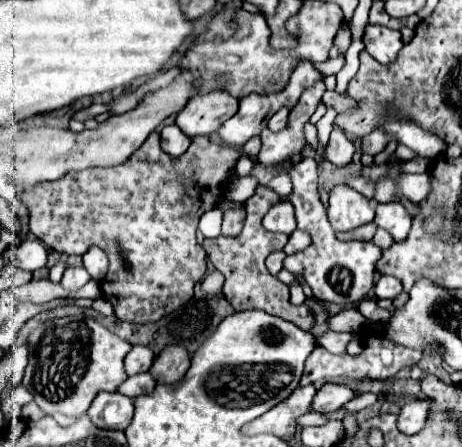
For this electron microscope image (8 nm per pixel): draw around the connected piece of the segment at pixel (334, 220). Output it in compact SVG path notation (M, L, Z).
M336 185L330 193L328 221L334 231L350 231L374 221L374 203L348 185Z

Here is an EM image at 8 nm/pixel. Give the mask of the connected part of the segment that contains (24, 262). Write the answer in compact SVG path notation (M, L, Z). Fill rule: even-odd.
M22 239L12 249L8 249L4 253L4 257L6 257L6 263L12 263L18 269L36 271L36 269L42 269L46 265L46 261L48 261L48 249L40 241Z

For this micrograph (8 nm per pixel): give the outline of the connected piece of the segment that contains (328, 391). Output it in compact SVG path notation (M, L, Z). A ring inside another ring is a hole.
M324 383L312 401L312 409L318 413L338 411L346 401L354 397L354 391L344 383Z

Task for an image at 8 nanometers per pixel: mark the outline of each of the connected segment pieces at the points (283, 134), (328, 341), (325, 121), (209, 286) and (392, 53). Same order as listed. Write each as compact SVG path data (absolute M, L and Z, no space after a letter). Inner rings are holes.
M316 81L312 89L306 89L300 95L298 105L288 115L286 129L272 133L268 127L260 133L262 149L258 155L258 163L264 167L276 167L290 161L294 155L300 155L306 147L304 125L310 121L310 115L316 111L322 95L326 91L324 81Z
M328 331L328 333L324 333L322 337L318 337L318 343L320 343L324 349L328 349L330 353L334 353L334 355L342 355L342 353L346 351L346 347L348 347L348 343L350 343L352 339L362 341L362 337L360 337L360 335Z
M328 109L324 117L322 117L322 119L320 119L320 121L315 125L318 133L318 139L320 139L320 143L324 146L328 143L335 117L336 113L334 113L334 109L332 109L332 111Z
M212 271L204 277L202 281L202 289L206 293L220 293L222 291L222 285L224 285L224 275L220 271Z
M366 25L366 33L362 41L366 45L366 51L382 65L392 63L398 51L402 49L400 31L388 29L384 25Z

